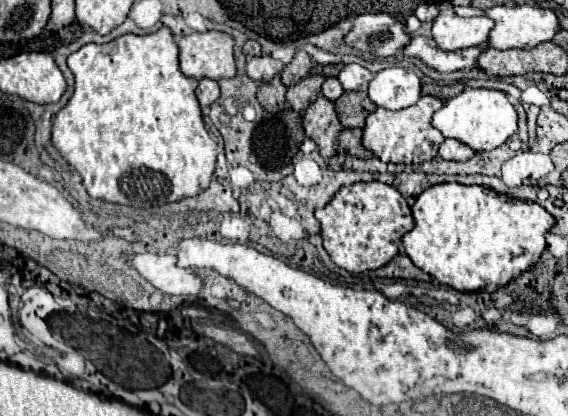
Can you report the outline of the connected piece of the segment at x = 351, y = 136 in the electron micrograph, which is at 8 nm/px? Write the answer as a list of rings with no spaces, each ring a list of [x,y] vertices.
[[[345,128],[345,130],[341,132],[341,136],[339,136],[339,144],[341,144],[341,148],[345,148],[345,152],[351,154],[351,156],[357,156],[357,158],[371,158],[371,156],[373,156],[373,154],[371,154],[367,148],[363,148],[363,144],[361,144],[361,130],[359,130],[359,128]]]

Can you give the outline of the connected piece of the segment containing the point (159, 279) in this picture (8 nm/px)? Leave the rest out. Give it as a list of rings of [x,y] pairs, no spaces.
[[[145,252],[131,256],[129,262],[145,280],[165,294],[197,294],[201,290],[201,280],[193,274],[193,270],[177,268],[175,256]]]

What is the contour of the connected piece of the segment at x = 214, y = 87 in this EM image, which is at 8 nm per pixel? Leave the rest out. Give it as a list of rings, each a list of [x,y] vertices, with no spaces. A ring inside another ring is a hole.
[[[201,78],[195,94],[197,94],[201,106],[209,106],[209,104],[213,104],[221,96],[217,80],[211,80],[211,78]]]

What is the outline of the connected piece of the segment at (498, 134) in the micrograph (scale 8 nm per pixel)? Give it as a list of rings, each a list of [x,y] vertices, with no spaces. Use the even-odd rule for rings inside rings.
[[[465,88],[461,94],[451,98],[441,110],[433,114],[433,126],[445,136],[465,142],[475,152],[493,150],[507,142],[517,132],[517,112],[501,90],[487,88]]]

